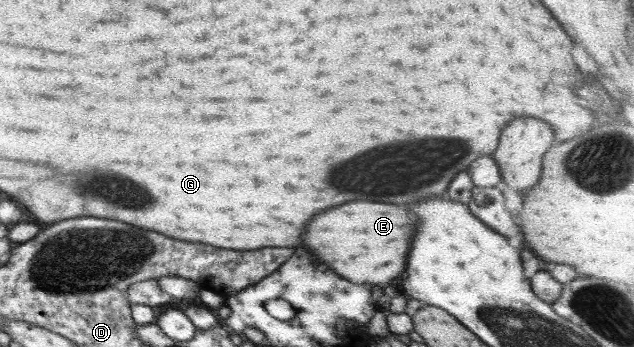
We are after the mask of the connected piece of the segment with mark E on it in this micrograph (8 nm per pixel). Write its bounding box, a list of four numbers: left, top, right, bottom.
[303,202,413,285]

